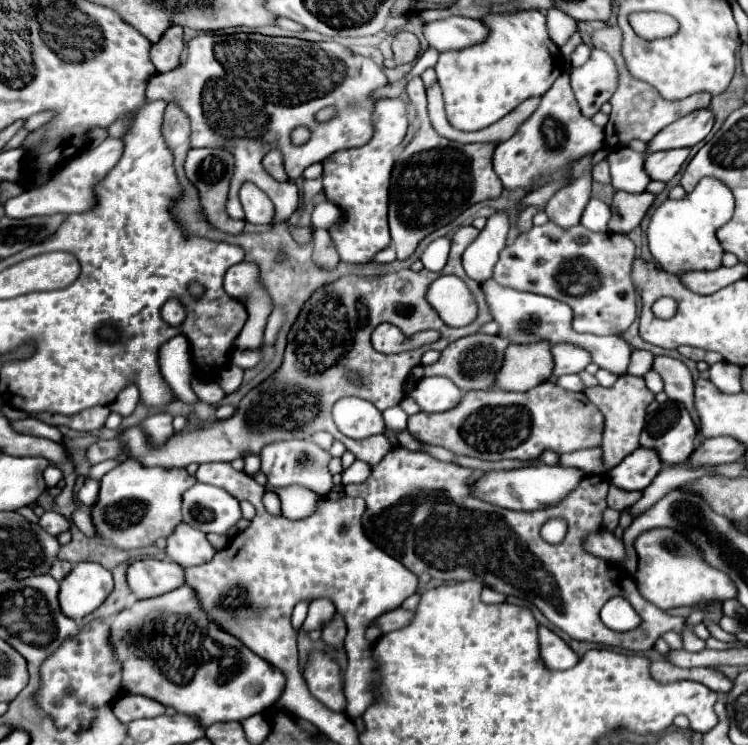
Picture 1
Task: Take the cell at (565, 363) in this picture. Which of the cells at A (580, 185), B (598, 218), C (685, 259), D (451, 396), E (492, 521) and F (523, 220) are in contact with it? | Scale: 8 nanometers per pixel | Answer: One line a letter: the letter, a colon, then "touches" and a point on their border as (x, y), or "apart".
A: apart
B: apart
C: apart
D: apart
E: apart
F: apart

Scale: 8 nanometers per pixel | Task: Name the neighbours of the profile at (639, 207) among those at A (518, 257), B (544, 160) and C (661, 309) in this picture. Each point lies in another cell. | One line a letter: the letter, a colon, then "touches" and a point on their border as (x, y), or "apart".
A: touches (617, 232)
B: apart
C: apart

